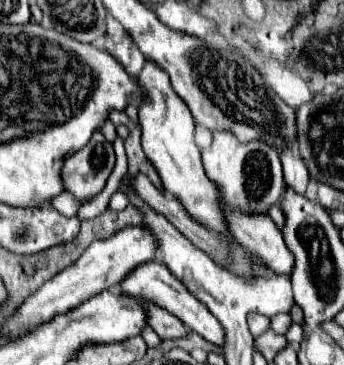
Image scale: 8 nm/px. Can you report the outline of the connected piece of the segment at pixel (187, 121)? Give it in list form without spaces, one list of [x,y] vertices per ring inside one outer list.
[[[145,59],[145,65],[137,77],[139,87],[143,89],[143,99],[139,105],[139,127],[141,127],[141,147],[147,159],[157,169],[163,187],[171,191],[183,207],[205,227],[221,231],[229,235],[223,219],[223,211],[219,207],[219,197],[215,191],[213,181],[207,177],[205,167],[201,163],[201,151],[193,139],[195,135],[195,121],[191,117],[189,107],[185,107],[183,99],[175,95],[167,73],[155,65],[155,61]]]

